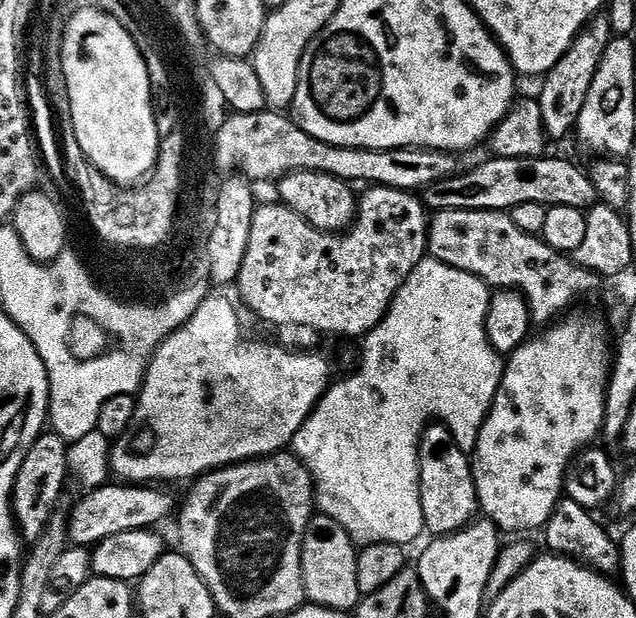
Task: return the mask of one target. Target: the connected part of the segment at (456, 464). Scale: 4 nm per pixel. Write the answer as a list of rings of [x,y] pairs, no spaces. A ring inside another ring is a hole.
[[[440,422],[430,423],[421,434],[421,505],[425,527],[437,538],[474,523],[479,512],[470,453],[455,443]]]

